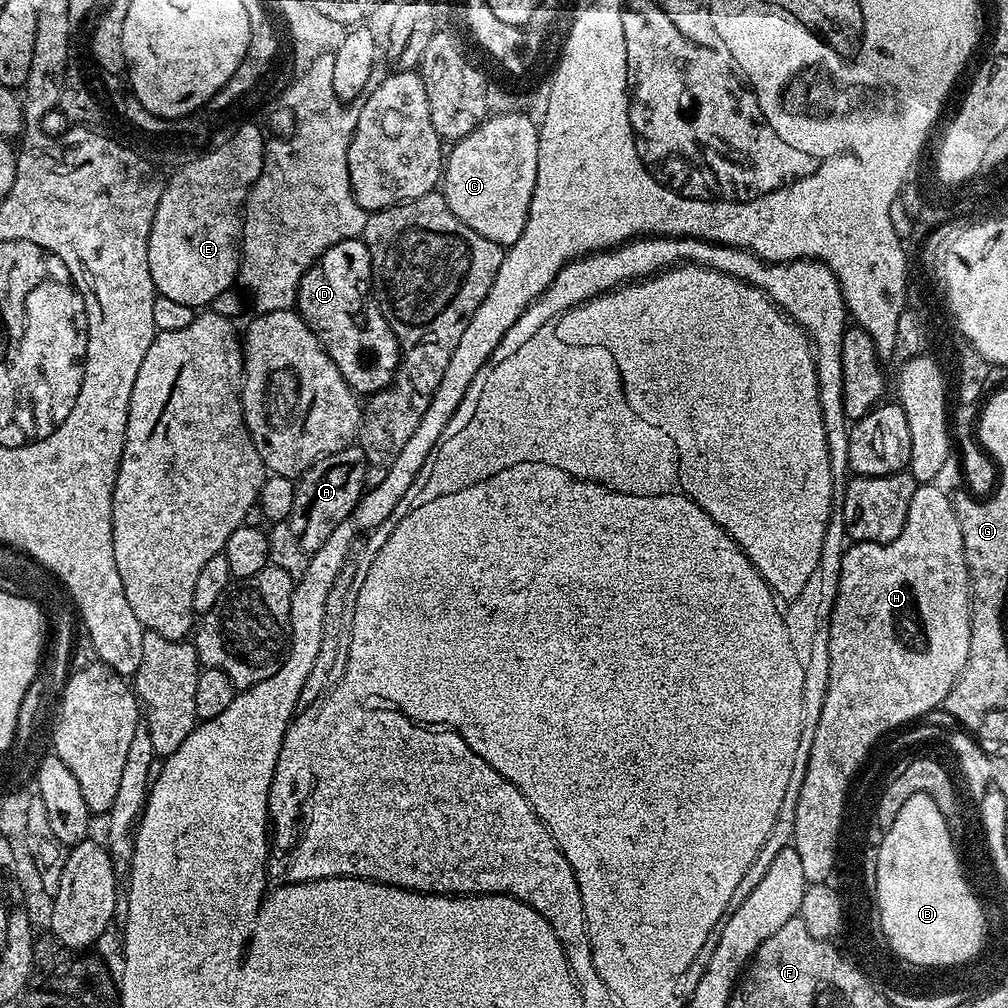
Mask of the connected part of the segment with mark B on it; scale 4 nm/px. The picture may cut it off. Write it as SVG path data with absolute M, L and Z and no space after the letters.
M910 794L910 798L902 802L902 810L898 810L898 818L894 818L882 838L880 849L880 908L884 908L884 928L888 928L892 944L896 944L904 956L924 960L924 964L964 960L964 956L972 956L972 952L980 948L980 908L976 908L976 899L968 896L968 888L964 888L964 880L960 880L956 860L961 853L948 828L951 828L950 822L930 794Z

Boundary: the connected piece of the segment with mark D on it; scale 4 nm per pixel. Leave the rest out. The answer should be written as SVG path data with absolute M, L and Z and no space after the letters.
M363 239L343 240L330 246L330 250L323 252L319 261L309 268L300 280L300 289L296 295L296 308L301 318L320 339L320 345L328 351L334 366L338 366L342 378L357 394L381 392L396 377L396 368L400 365L400 343L384 317L383 307L379 303L376 305L372 297L372 284L374 288L372 259Z

